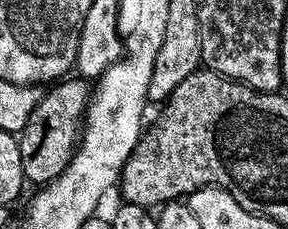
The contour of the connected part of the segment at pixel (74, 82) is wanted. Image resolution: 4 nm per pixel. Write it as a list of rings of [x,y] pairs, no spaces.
[[[81,76],[63,77],[47,90],[50,91],[39,97],[24,128],[17,135],[22,176],[27,183],[48,183],[60,176],[64,168],[68,168],[75,150],[78,149],[80,135],[84,129],[86,107],[90,105],[92,86]]]

